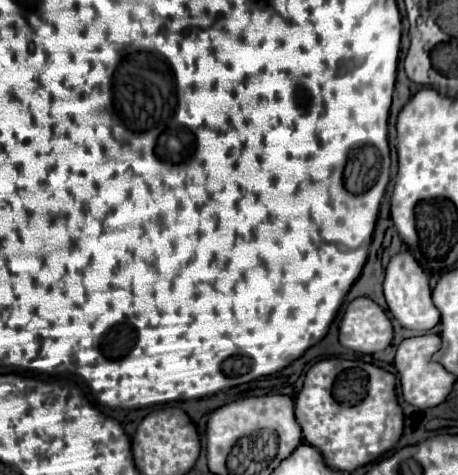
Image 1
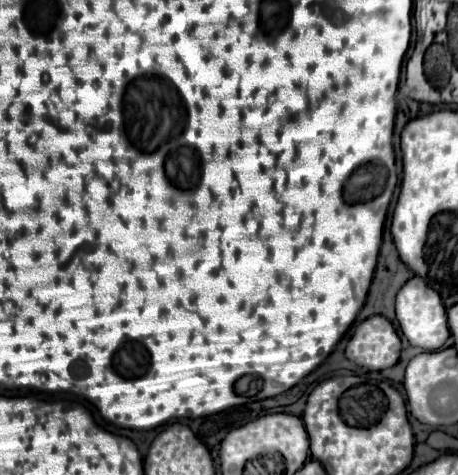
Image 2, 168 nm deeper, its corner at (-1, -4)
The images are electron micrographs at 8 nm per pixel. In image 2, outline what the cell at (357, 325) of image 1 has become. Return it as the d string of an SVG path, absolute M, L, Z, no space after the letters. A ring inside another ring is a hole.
M385 317L365 319L347 343L347 359L369 371L383 371L399 361L401 339L393 323Z

